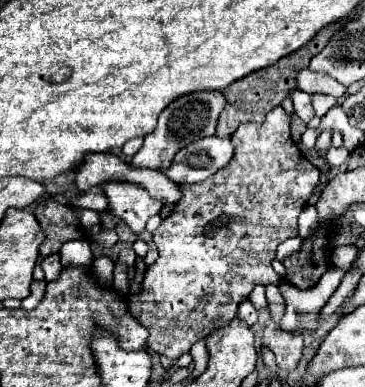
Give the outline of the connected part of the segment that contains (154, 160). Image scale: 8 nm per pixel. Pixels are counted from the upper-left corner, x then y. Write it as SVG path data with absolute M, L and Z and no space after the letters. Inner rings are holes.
M189 93L187 97L173 101L171 107L167 107L159 115L159 123L155 131L145 137L143 147L131 159L131 167L137 167L137 169L147 167L147 169L159 169L159 171L171 167L173 157L179 149L187 147L189 143L205 135L215 135L215 125L217 125L217 119L223 107L225 107L225 97L221 93Z

